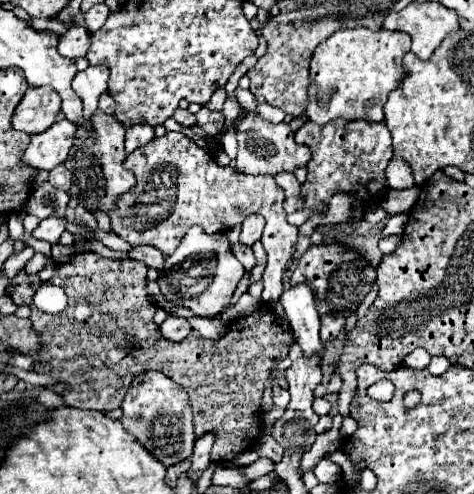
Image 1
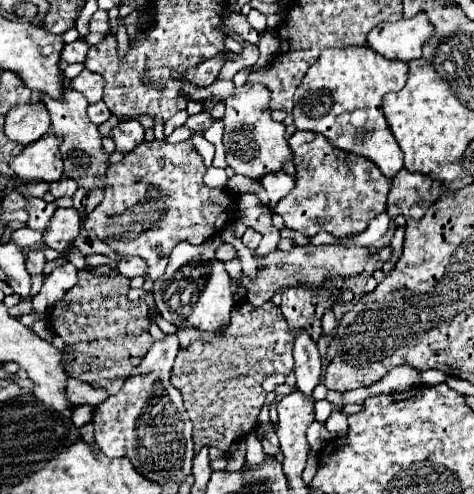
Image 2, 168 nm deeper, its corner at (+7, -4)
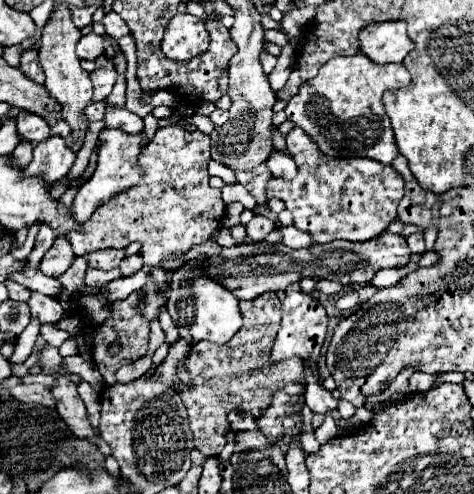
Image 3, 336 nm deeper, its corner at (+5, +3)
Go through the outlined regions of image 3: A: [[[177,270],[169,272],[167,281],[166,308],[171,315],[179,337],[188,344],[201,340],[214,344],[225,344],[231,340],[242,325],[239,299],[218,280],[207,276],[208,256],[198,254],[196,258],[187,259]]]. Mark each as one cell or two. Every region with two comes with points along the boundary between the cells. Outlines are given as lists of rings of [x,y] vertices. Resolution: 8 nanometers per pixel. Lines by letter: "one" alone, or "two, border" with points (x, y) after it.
A: one

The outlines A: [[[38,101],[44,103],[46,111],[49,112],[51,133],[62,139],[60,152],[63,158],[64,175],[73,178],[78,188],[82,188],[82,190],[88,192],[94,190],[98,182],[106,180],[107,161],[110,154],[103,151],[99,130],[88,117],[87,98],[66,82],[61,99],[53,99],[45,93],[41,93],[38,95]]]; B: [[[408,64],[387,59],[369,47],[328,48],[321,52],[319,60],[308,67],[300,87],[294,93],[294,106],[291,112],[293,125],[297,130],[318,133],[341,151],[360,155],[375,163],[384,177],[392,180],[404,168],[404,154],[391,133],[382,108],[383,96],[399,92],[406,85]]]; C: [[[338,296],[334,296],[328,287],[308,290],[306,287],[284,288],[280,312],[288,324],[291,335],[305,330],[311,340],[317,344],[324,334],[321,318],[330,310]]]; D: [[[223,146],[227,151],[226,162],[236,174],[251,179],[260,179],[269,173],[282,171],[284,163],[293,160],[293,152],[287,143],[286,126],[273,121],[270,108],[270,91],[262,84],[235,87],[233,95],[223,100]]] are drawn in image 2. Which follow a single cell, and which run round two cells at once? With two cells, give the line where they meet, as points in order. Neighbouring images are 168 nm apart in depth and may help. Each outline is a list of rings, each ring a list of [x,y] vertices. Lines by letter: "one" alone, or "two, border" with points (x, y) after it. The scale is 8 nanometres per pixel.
A: one
B: one
C: one
D: one

